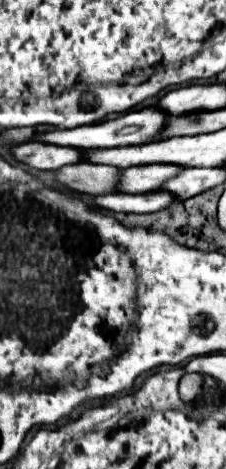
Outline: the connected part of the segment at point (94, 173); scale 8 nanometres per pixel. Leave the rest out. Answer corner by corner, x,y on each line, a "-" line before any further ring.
83,160
81,164
59,168
53,174
61,184
65,184
67,188
71,188
75,192
101,196
101,194
109,194
109,192
117,190
119,172
121,172
119,168
103,166
103,164
99,164
99,166
87,164
87,160

